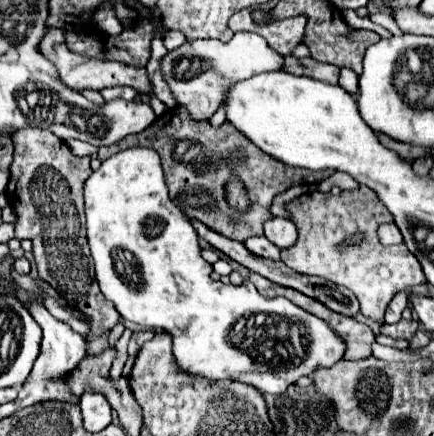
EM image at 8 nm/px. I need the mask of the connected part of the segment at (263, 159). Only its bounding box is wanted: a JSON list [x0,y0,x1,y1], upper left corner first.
[98,105,334,243]

